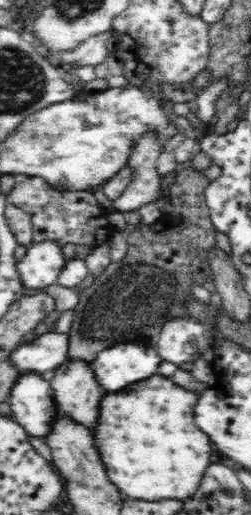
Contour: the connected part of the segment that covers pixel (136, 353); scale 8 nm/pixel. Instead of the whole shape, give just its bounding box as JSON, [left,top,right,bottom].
[89,344,161,392]

